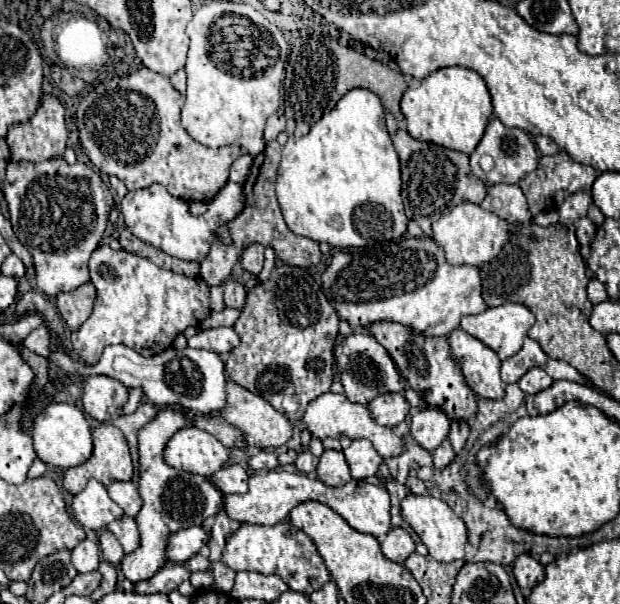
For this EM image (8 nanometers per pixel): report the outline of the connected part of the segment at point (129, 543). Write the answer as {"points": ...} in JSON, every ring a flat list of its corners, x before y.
{"points":[[123,515,119,517,119,521,111,521,111,525,107,525,105,529,111,531,119,539,125,553,131,553,139,547,139,531,137,531,137,523,133,517]]}

